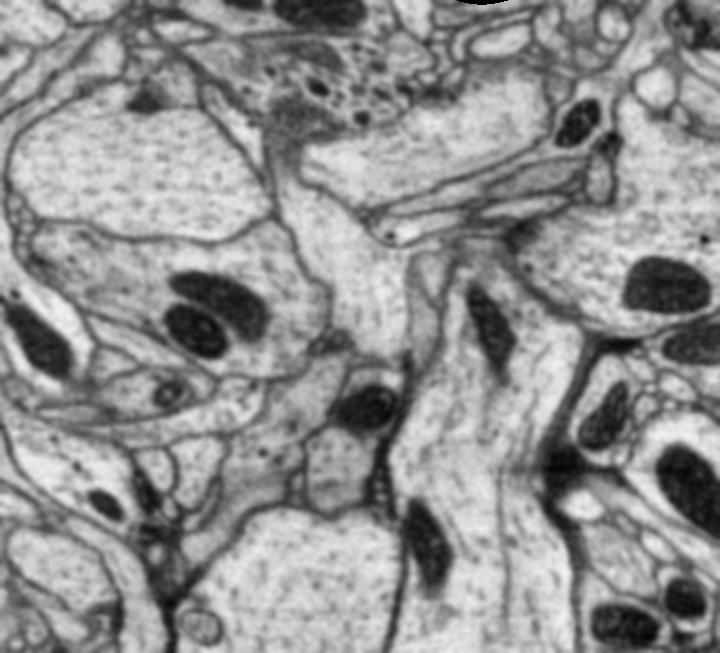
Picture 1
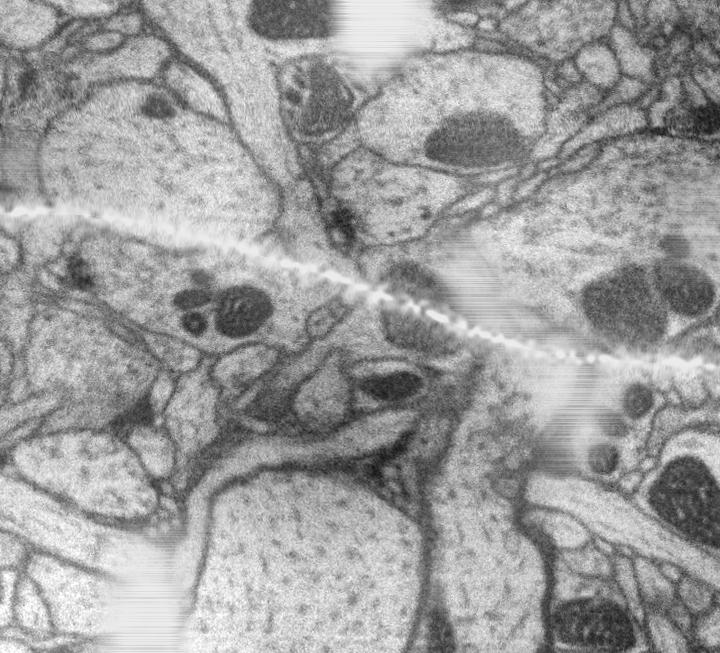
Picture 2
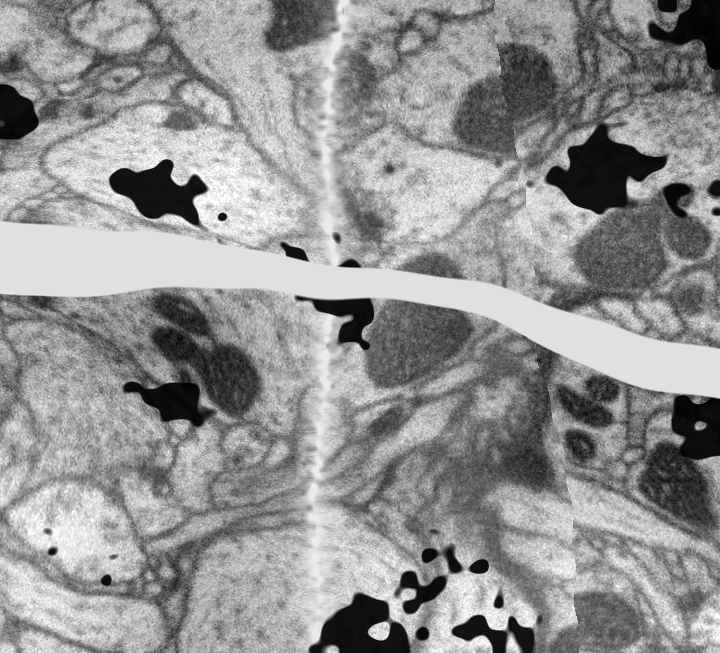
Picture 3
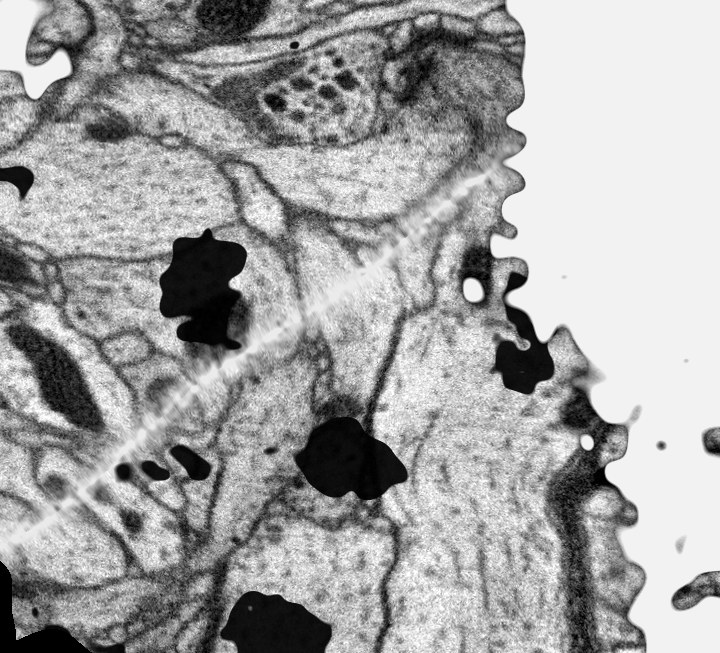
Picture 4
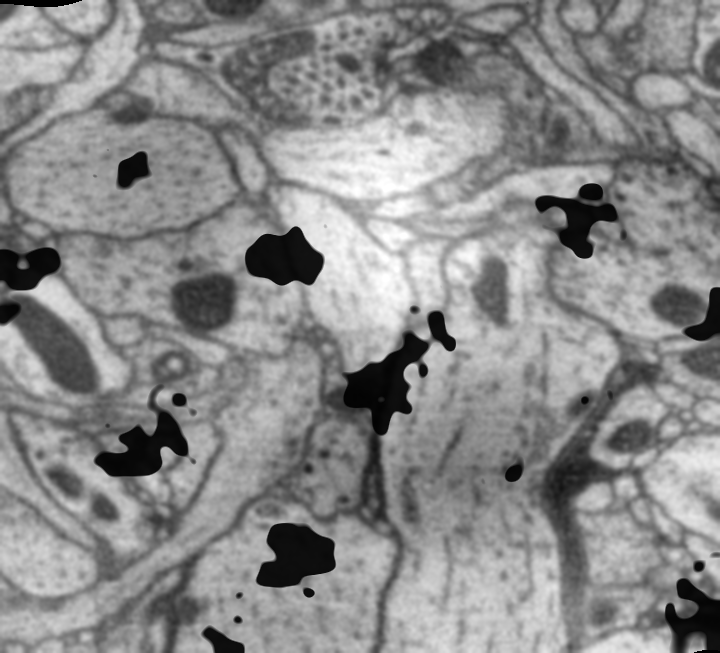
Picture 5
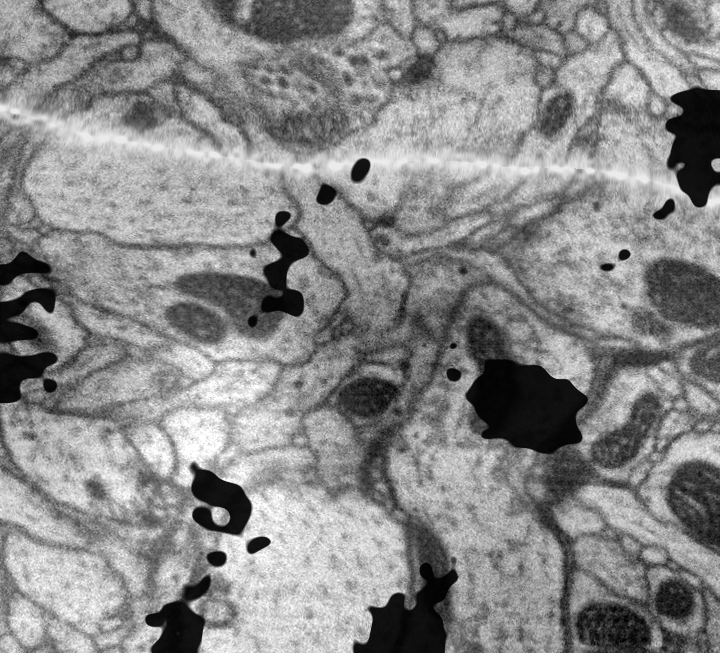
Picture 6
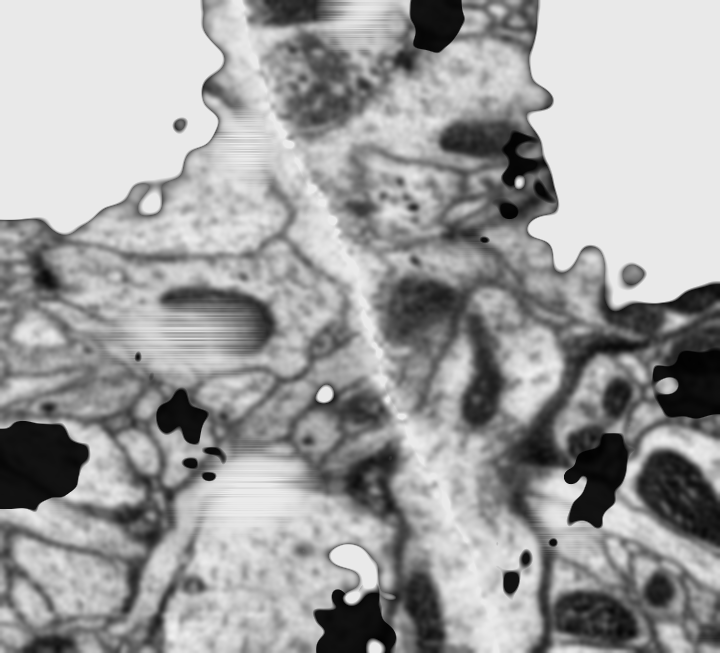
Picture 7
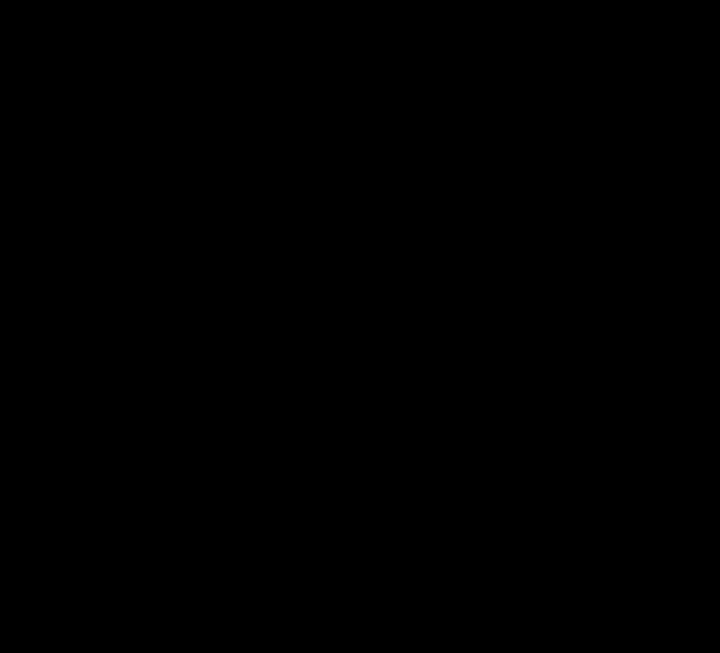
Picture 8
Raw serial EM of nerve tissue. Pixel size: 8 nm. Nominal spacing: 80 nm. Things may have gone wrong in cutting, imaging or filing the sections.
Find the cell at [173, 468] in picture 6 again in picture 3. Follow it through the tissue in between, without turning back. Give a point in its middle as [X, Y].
[72, 379]

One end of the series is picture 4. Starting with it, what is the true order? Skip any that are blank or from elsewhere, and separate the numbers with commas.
4, 5, 1, 6, 7, 2, 3

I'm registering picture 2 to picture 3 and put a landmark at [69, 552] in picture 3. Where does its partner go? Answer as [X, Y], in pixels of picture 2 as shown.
[82, 485]

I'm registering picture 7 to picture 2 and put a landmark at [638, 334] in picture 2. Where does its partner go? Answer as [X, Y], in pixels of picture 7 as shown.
[642, 328]

